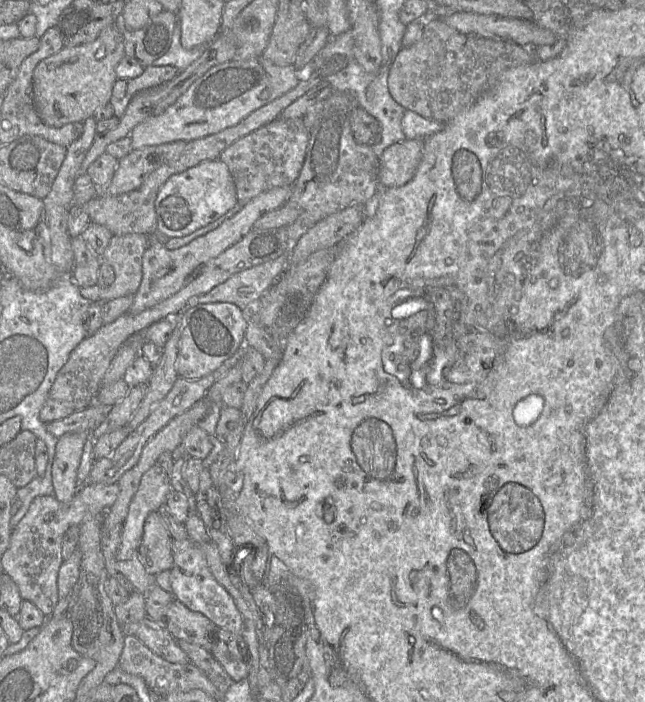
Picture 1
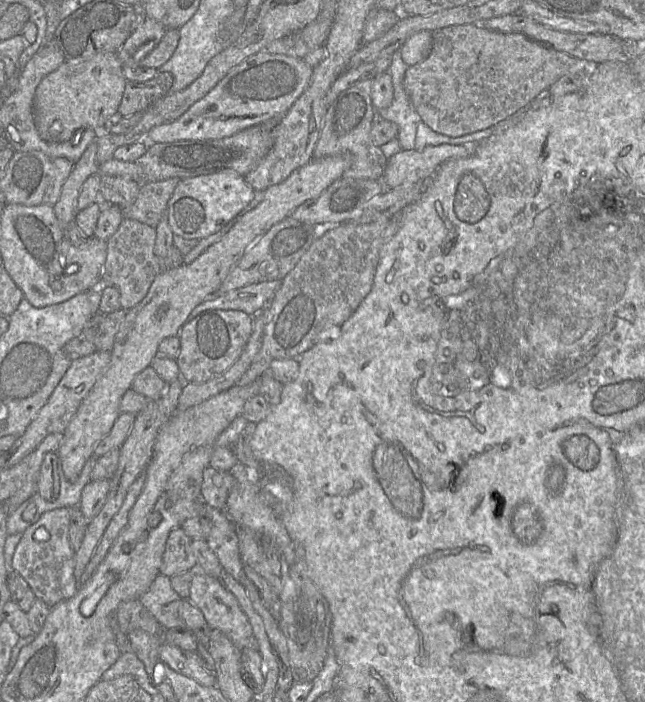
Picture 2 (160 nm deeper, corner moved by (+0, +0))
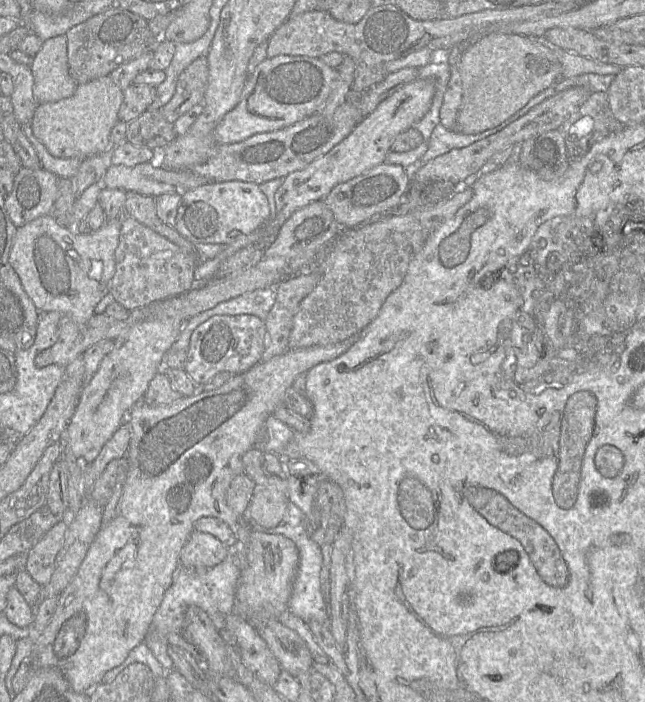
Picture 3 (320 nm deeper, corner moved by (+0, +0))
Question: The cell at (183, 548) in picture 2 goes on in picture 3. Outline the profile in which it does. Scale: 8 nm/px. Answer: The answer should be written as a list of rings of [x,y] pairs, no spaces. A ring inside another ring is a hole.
[[[193,531],[180,552],[179,563],[184,567],[214,567],[228,555],[229,548],[215,536]]]

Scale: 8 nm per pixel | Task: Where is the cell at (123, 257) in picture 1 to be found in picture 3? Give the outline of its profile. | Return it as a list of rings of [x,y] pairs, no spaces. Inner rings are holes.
[[[125,216],[115,250],[115,274],[109,293],[129,312],[153,302],[184,294],[195,286],[194,270],[198,262],[167,238]]]

